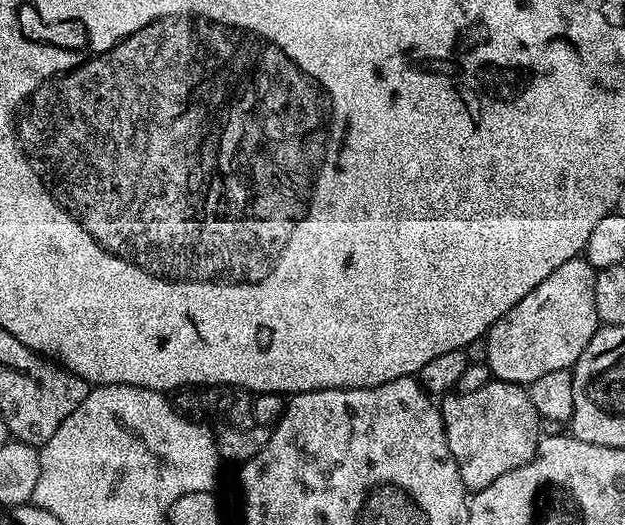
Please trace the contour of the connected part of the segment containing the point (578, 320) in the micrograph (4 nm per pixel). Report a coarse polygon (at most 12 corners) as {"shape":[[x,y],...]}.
{"shape":[[559,265],[488,333],[494,380],[568,371],[599,329],[597,271]]}

